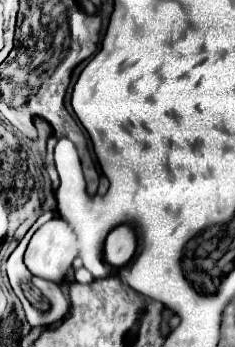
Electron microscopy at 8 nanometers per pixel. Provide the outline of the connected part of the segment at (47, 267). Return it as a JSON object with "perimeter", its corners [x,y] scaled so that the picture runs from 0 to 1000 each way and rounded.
{"perimeter":[[[251,625],[174,648],[106,723],[115,775],[234,816],[260,816],[328,741],[328,689],[294,648]]]}

